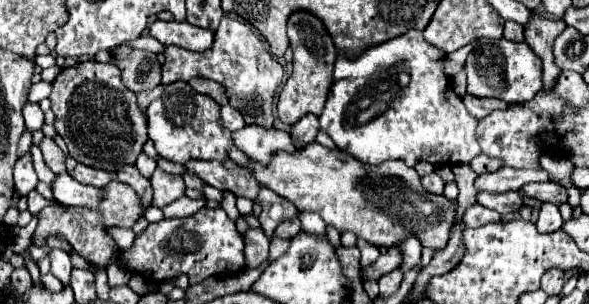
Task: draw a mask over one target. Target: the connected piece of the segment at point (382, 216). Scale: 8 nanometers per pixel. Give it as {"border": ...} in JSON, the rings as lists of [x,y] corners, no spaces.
{"border":[[[312,142],[296,152],[278,150],[266,166],[250,160],[248,170],[258,178],[260,186],[290,200],[298,210],[316,212],[326,226],[338,232],[354,232],[378,248],[396,246],[408,236],[418,236],[422,246],[442,248],[448,242],[448,228],[456,216],[452,202],[446,196],[422,190],[418,172],[402,160],[370,166],[346,152],[328,150]]]}

